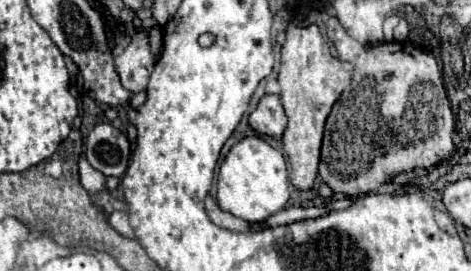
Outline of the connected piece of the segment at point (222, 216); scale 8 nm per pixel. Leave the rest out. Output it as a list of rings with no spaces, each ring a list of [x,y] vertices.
[[[211,195],[205,197],[205,211],[207,211],[207,215],[211,217],[211,221],[213,221],[215,225],[219,225],[219,227],[225,227],[225,229],[231,229],[231,231],[249,231],[249,229],[251,229],[247,221],[237,219],[237,217],[233,217],[233,215],[227,213],[227,211],[221,211],[219,205],[211,199]]]

